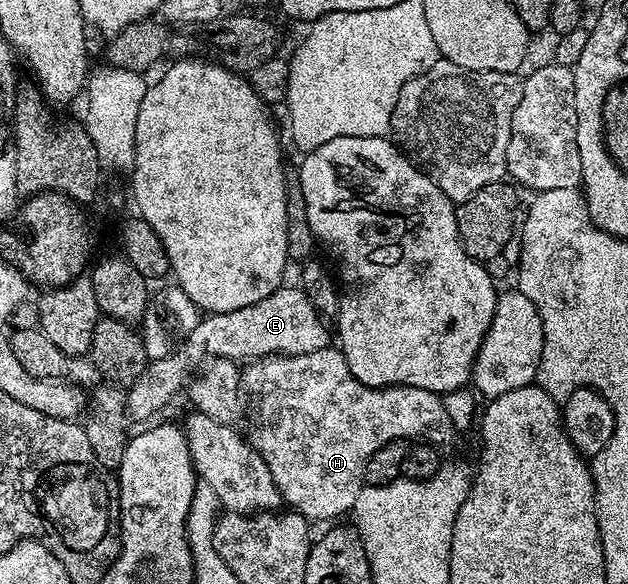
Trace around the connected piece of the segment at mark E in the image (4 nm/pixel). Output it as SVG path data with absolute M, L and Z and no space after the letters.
M287 288L273 291L273 295L261 299L261 303L253 303L253 307L237 307L237 311L213 313L200 319L186 334L187 342L183 349L176 348L165 359L150 362L141 379L126 390L130 420L150 422L154 413L161 412L178 393L182 394L192 380L195 364L202 359L203 353L208 353L211 359L250 363L260 357L296 357L328 348L332 344L333 333L323 322L326 321L324 314L315 308L302 288Z

